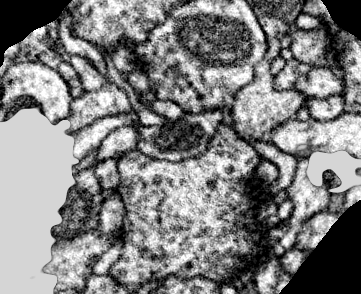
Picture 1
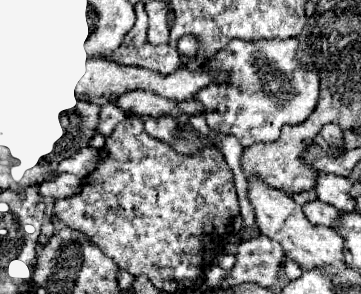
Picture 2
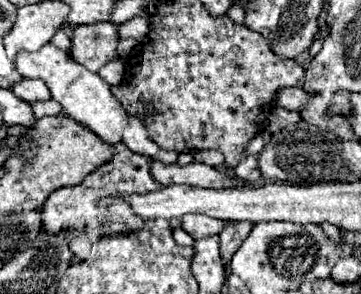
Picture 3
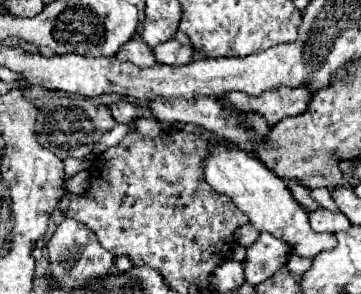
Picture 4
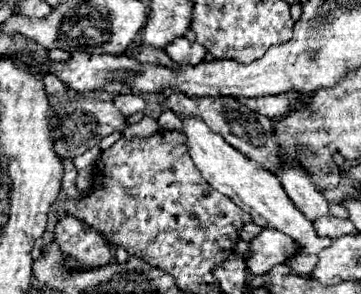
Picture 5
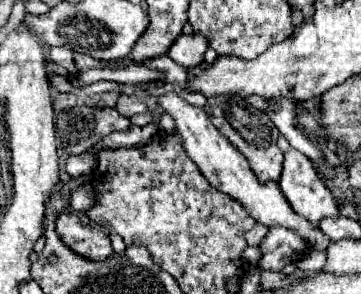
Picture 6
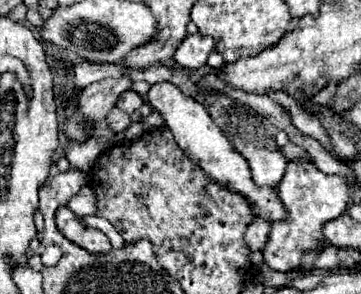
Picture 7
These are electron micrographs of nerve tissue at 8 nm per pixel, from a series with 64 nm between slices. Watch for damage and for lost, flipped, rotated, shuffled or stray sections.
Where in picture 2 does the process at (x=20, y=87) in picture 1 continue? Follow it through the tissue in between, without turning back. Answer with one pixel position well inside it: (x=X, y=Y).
(x=93, y=21)

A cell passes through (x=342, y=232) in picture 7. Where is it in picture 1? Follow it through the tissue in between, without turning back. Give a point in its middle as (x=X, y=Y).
(x=330, y=108)

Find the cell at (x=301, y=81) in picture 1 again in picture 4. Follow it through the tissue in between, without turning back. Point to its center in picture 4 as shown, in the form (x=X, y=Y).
(x=349, y=204)

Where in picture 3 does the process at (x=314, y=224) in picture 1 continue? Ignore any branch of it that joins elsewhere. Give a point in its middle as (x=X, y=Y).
(x=85, y=7)

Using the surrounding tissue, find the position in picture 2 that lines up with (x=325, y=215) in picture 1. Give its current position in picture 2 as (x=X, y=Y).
(x=250, y=293)

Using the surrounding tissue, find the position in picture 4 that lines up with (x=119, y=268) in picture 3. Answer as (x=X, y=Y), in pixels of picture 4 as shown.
(x=249, y=13)

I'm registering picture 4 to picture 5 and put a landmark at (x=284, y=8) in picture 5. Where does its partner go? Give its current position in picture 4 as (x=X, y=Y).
(x=285, y=7)

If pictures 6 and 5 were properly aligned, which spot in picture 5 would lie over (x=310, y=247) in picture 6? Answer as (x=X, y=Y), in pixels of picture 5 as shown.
(x=309, y=248)

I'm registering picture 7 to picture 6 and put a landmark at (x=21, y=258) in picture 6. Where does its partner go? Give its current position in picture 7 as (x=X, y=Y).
(x=21, y=255)

